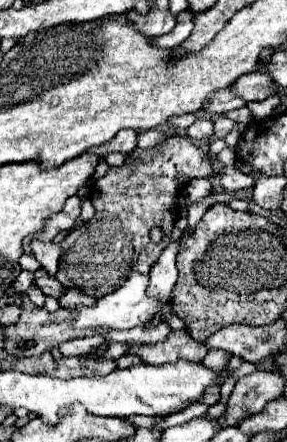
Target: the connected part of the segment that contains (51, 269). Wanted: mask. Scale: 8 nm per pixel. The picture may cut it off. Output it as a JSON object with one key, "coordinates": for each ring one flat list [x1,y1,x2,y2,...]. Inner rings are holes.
{"coordinates":[[31,240,31,250,37,258,37,262,51,274,55,276,57,266,59,266,59,258,61,258,61,244,57,242,43,242,43,240]]}

